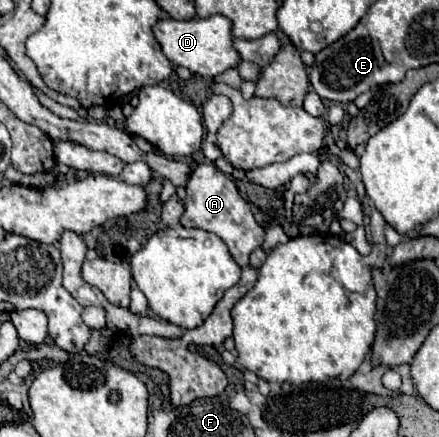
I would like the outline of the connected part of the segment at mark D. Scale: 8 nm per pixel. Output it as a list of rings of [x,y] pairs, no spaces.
[[[210,16],[210,18],[192,18],[192,20],[172,20],[162,18],[154,28],[154,36],[162,46],[162,52],[170,58],[174,66],[184,66],[192,74],[214,78],[230,68],[238,68],[240,54],[234,48],[232,22],[226,16]]]

